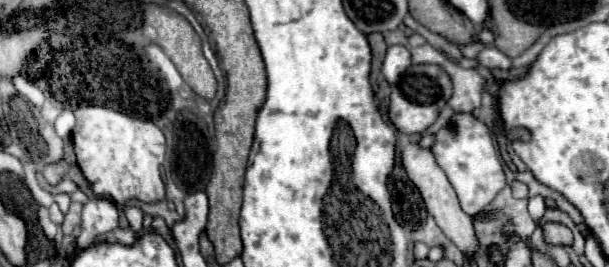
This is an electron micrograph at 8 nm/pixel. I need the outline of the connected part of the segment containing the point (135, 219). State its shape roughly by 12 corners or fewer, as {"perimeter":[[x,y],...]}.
{"perimeter":[[123,206],[131,228],[141,230],[143,212],[139,206]]}

